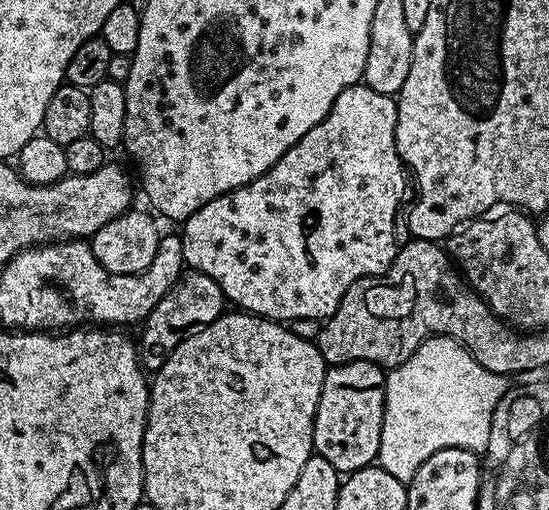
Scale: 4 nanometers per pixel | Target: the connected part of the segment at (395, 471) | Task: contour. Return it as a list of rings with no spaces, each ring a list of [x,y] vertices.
[[[429,336],[410,357],[396,368],[386,372],[386,404],[380,430],[380,450],[377,467],[392,478],[409,485],[410,479],[436,454],[436,450],[467,448],[482,454],[490,444],[490,431],[494,428],[494,411],[506,392],[507,377],[484,370],[470,351],[451,336]]]

